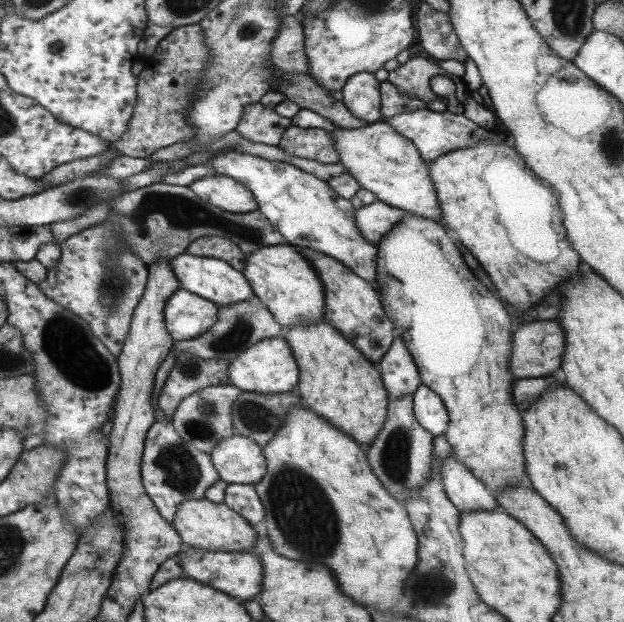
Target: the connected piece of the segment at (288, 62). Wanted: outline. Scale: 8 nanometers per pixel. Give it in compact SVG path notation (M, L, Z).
M295 16L281 17L280 29L271 43L270 61L274 68L283 72L307 73L304 34Z

